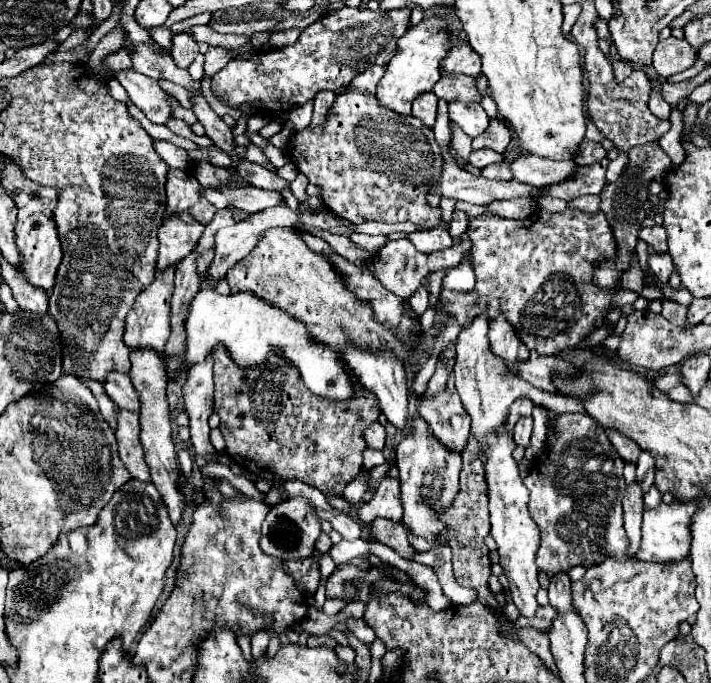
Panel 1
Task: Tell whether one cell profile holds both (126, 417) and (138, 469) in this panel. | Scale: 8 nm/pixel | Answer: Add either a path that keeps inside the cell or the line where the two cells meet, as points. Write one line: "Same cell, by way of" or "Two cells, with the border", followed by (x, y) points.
Same cell, by way of (128, 447), (134, 461)

